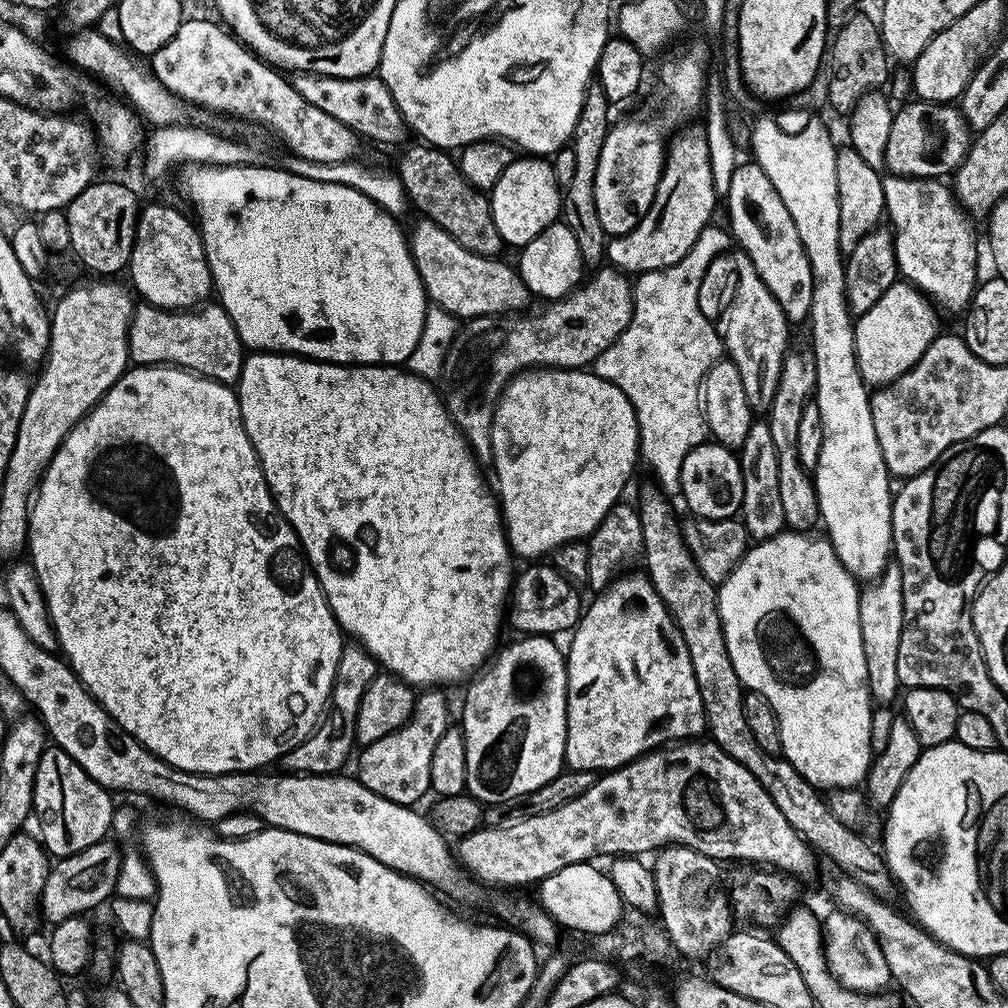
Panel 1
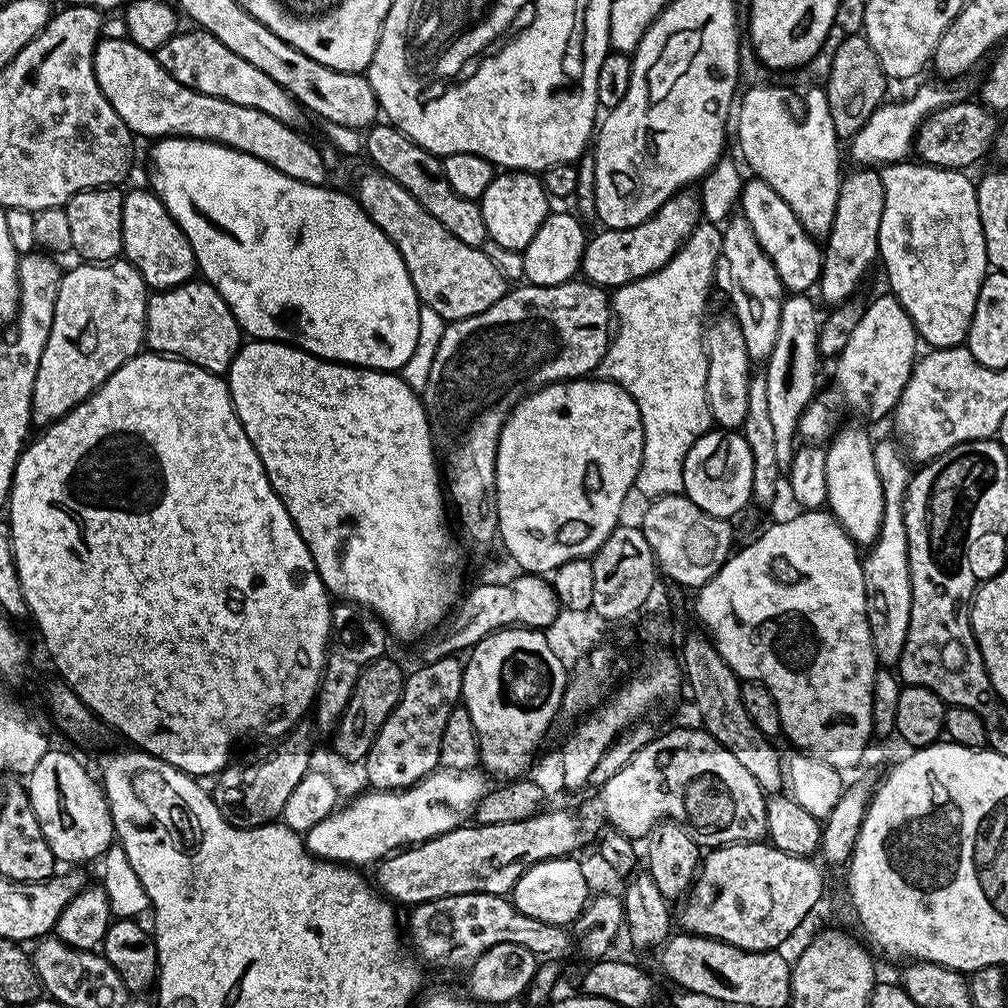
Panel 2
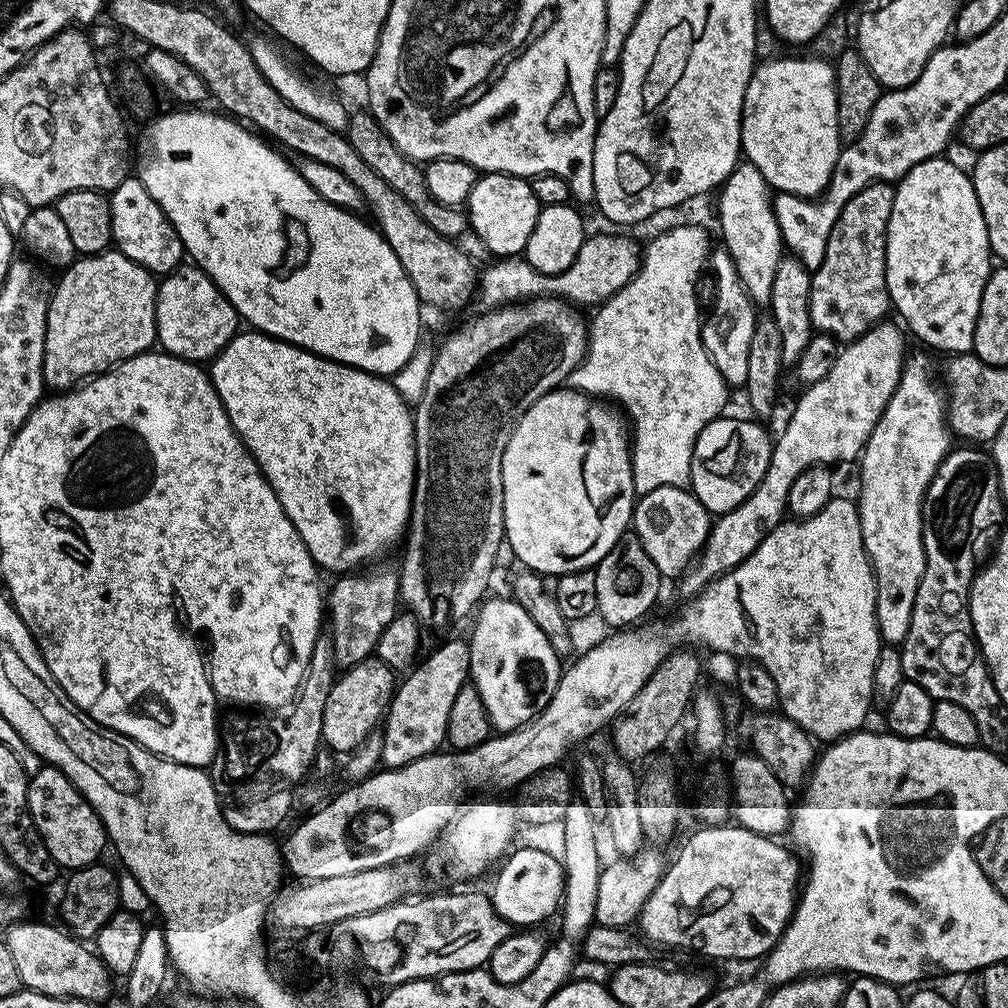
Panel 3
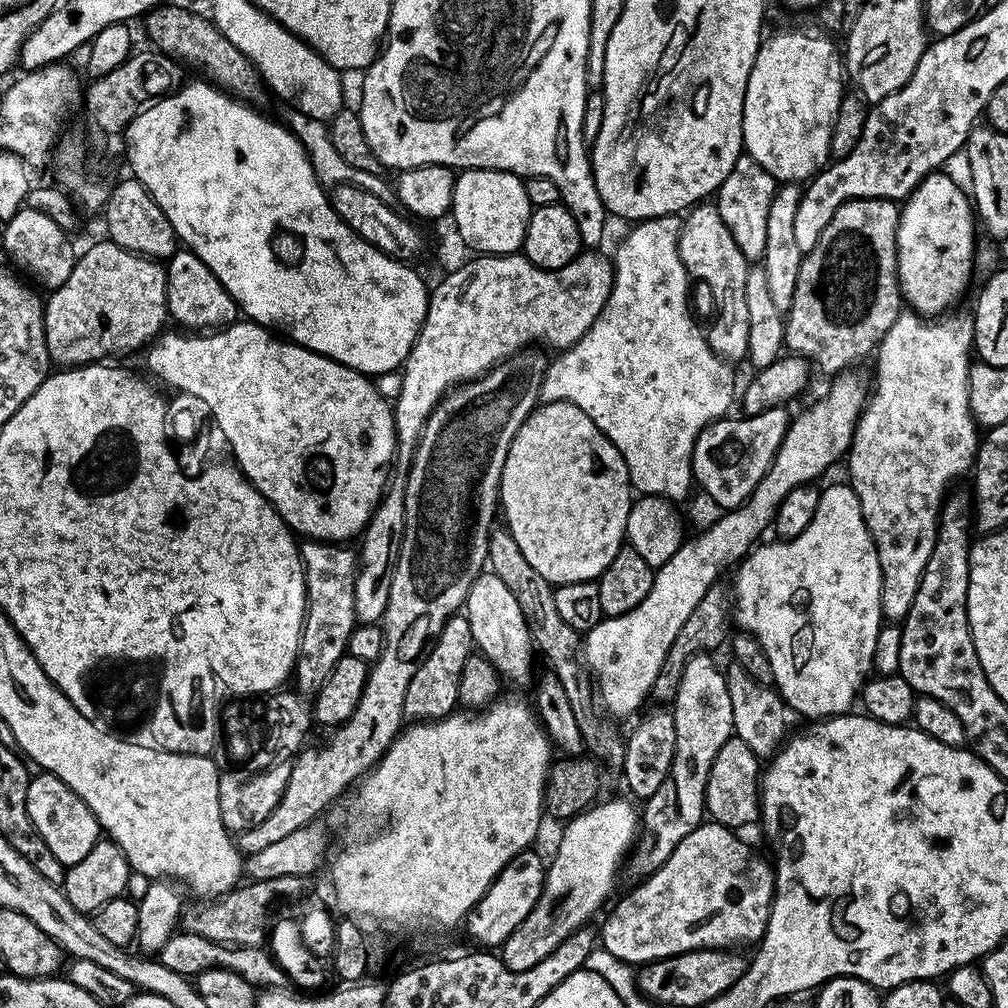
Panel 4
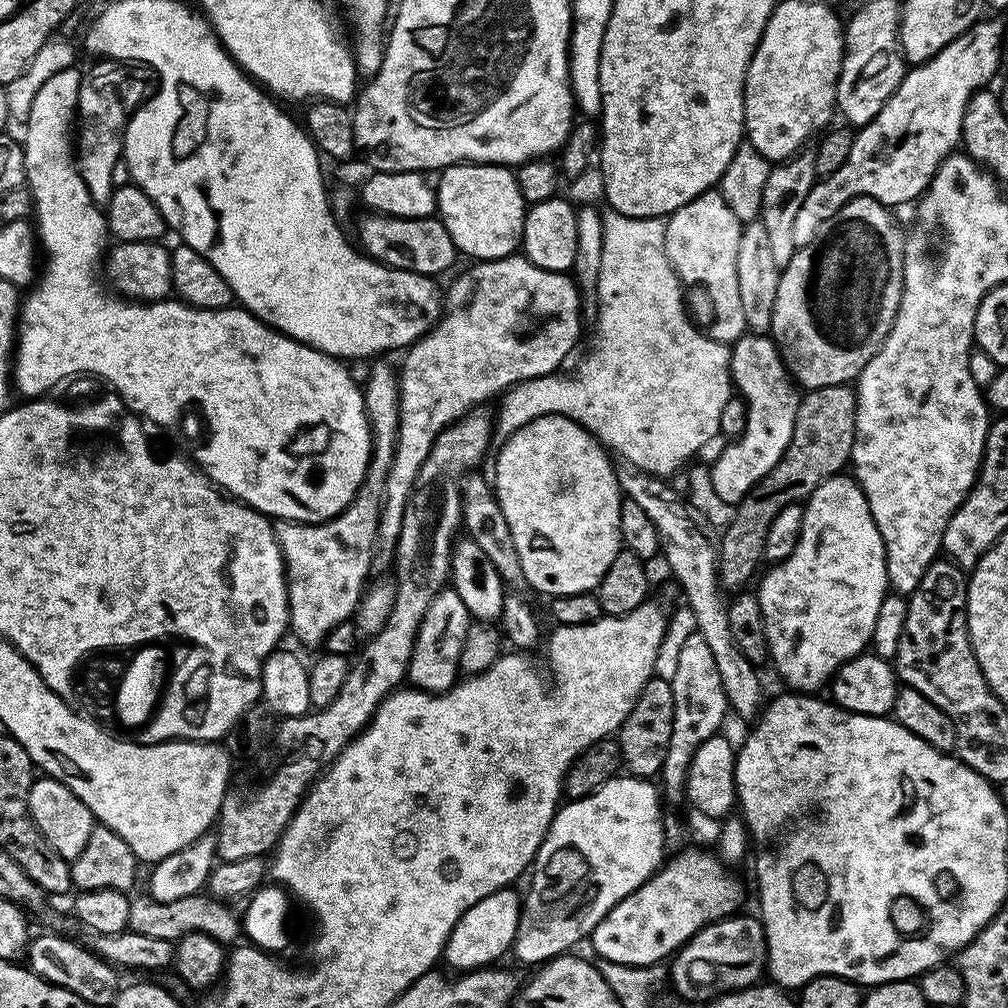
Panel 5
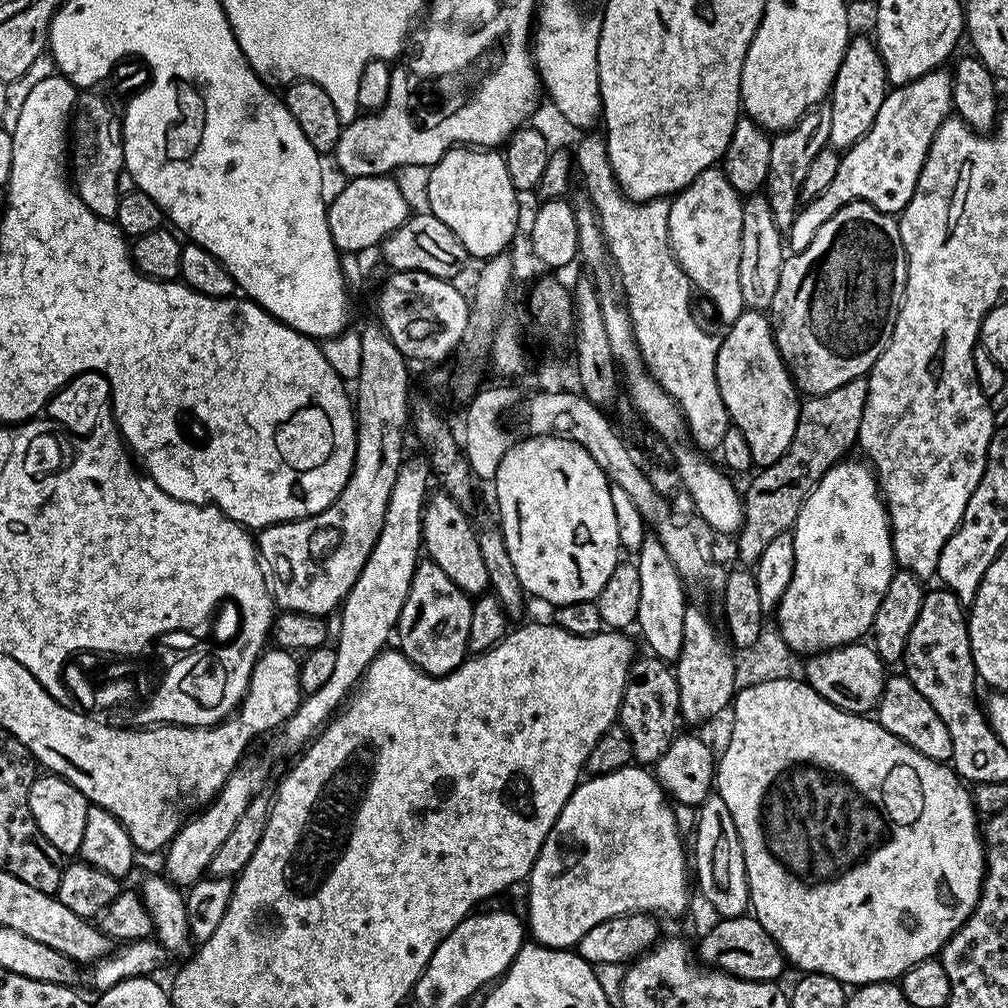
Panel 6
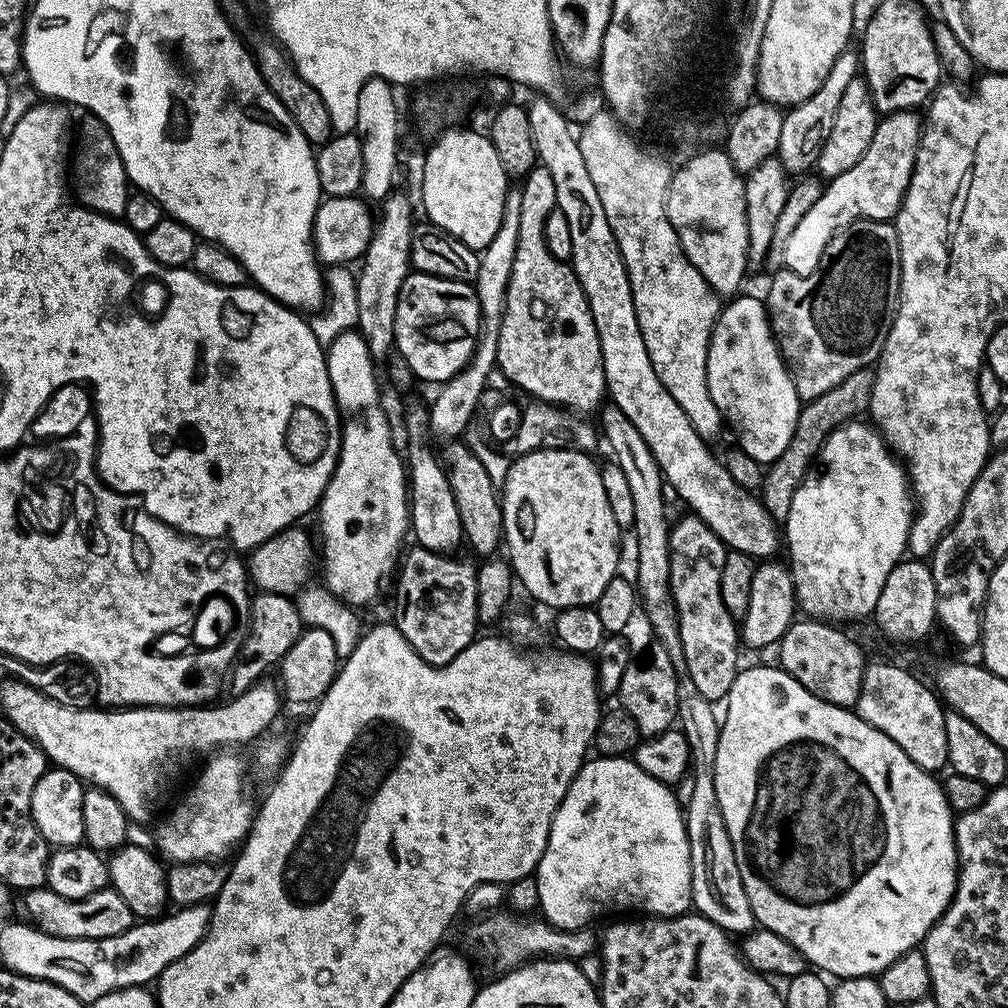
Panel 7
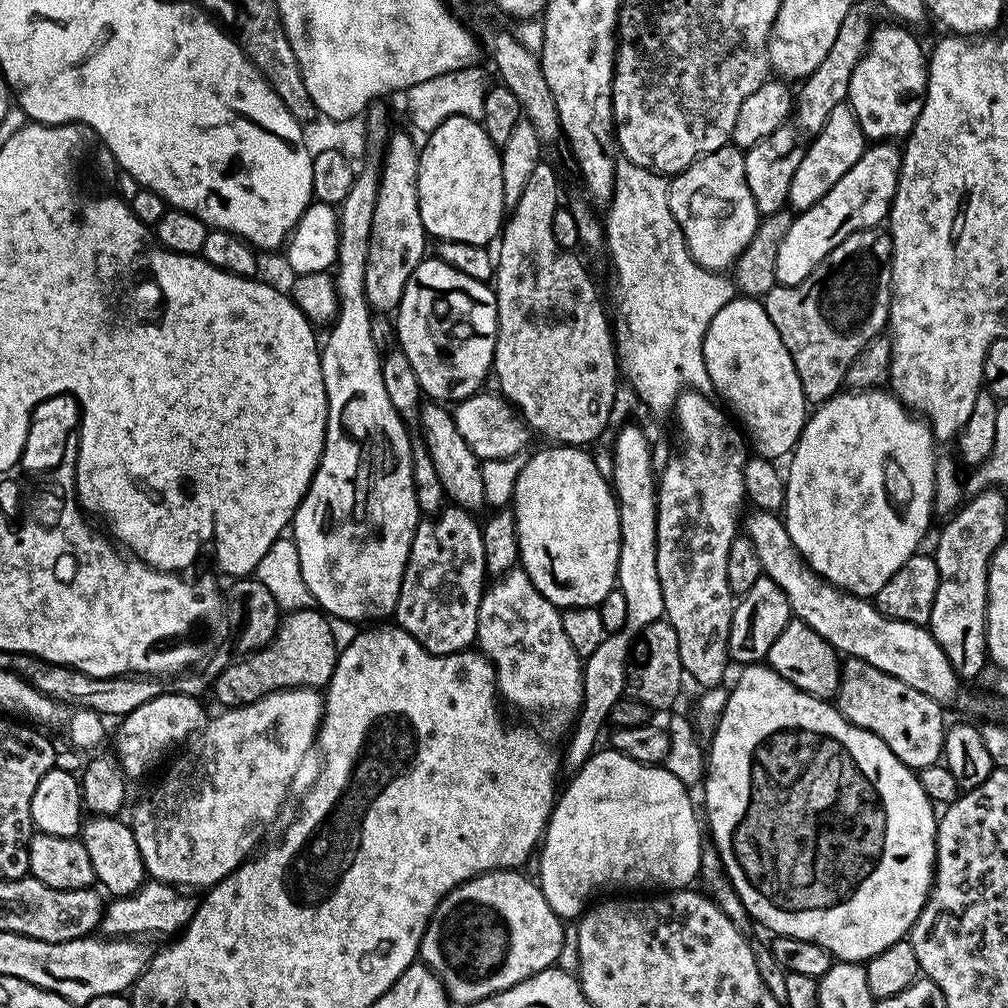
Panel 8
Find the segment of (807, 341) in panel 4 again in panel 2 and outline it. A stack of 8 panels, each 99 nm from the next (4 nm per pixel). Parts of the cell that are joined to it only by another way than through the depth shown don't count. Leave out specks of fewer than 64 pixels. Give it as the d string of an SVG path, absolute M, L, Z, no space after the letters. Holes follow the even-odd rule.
M860 166L843 177L840 182L840 193L834 210L834 222L828 232L826 243L823 245L824 265L820 271L820 283L818 285L819 299L825 300L828 306L837 306L845 300L853 299L860 288L860 283L868 276L868 271L878 260L880 247L878 246L878 226L882 226L882 210L884 209L884 191L882 190L882 178L879 171L872 166Z

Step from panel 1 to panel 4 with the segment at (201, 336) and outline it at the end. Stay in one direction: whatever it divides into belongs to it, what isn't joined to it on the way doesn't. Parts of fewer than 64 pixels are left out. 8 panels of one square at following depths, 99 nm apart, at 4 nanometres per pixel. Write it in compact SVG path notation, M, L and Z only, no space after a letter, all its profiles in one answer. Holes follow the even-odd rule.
M177 250L167 261L166 271L168 315L173 325L196 334L204 334L209 330L219 330L237 323L236 300L226 290L226 286L222 286L222 282L214 278L210 266L206 266L206 262L202 262L200 256L187 250Z

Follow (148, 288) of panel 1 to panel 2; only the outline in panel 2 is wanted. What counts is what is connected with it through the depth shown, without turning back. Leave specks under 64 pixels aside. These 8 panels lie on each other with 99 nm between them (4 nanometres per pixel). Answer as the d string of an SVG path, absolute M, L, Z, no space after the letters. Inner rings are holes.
M147 187L124 192L122 202L123 259L138 270L152 290L177 288L197 275L196 255L178 222L166 210L164 201Z

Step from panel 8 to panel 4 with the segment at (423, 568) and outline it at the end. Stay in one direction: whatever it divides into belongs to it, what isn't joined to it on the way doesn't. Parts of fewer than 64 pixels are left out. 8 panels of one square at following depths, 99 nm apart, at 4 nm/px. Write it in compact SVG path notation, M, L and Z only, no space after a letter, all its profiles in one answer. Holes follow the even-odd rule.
M467 615L451 616L446 622L446 626L442 626L439 636L429 647L427 658L422 662L422 666L418 666L418 674L414 674L414 678L406 690L404 715L409 721L443 720L445 716L450 716L457 711L458 682L462 678L462 670L473 652L472 631Z

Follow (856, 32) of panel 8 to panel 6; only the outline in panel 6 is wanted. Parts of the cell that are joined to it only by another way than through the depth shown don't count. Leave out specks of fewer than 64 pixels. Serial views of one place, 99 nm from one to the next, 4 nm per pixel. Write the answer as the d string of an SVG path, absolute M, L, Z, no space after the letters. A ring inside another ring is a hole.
M817 106L800 119L793 128L772 136L770 146L770 170L768 182L762 192L770 202L770 211L774 214L774 222L781 230L792 227L796 213L802 207L800 195L802 194L802 181L810 170L810 161L818 150L829 147L830 138L830 107Z

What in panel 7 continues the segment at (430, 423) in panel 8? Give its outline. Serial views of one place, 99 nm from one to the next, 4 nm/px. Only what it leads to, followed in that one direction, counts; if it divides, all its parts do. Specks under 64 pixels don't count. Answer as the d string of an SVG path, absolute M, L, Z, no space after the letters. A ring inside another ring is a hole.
M447 441L443 446L438 455L450 490L454 493L454 502L457 503L458 514L462 520L465 541L481 559L489 559L499 551L498 546L501 547L503 543L504 513L498 490L488 476L488 468L478 461L465 441Z

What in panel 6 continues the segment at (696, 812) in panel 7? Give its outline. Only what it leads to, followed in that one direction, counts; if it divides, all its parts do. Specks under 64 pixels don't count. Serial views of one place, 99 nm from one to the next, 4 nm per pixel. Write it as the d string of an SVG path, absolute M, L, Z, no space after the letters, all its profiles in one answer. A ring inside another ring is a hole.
M709 793L707 799L699 805L693 842L698 884L703 898L718 912L716 914L719 917L745 915L750 905L741 840L730 810L719 793Z

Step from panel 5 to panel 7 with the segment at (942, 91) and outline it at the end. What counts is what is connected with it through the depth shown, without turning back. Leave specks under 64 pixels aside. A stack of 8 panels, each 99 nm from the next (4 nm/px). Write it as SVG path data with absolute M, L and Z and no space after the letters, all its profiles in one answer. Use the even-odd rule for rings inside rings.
M915 111L890 112L877 123L876 133L866 146L866 154L846 170L846 174L838 174L833 180L824 184L824 193L810 206L802 222L790 234L784 251L783 267L799 276L809 276L818 266L830 238L838 229L845 228L856 220L891 221L904 195L914 170L914 158L918 154L920 129L922 120Z

